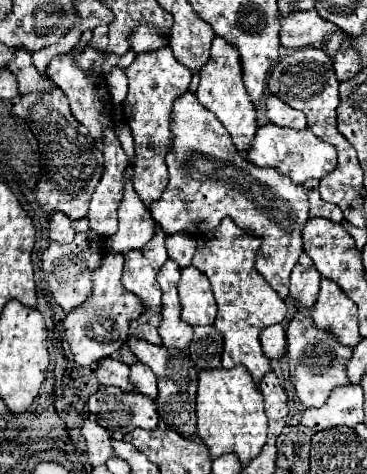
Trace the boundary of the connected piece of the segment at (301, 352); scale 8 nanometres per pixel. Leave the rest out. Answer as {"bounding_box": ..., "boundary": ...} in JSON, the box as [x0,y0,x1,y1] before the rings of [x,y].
{"bounding_box":[287,309,351,407],"boundary":[[[297,309],[295,317],[287,325],[287,345],[289,345],[289,369],[291,369],[291,383],[297,389],[297,397],[305,407],[321,407],[329,393],[335,387],[347,385],[349,379],[345,377],[345,361],[349,361],[351,347],[337,345],[329,333],[317,333],[313,329],[313,321],[309,321],[311,309]]]}

